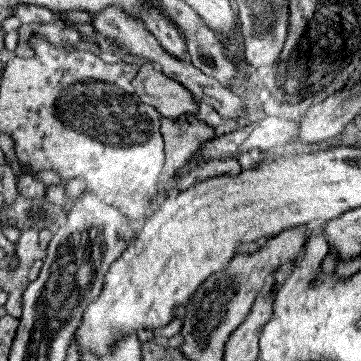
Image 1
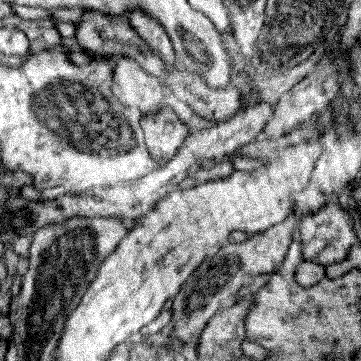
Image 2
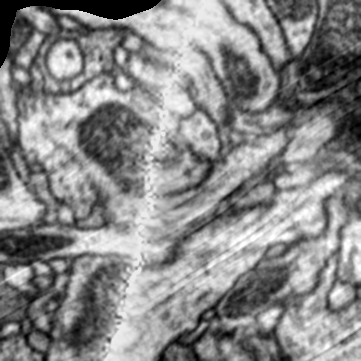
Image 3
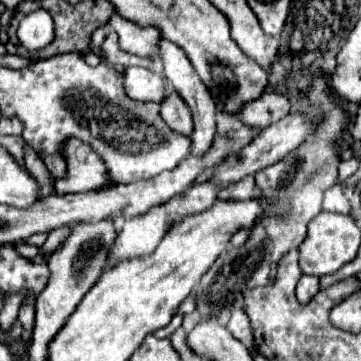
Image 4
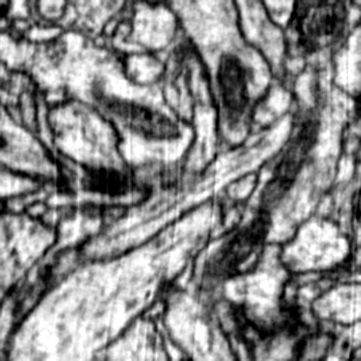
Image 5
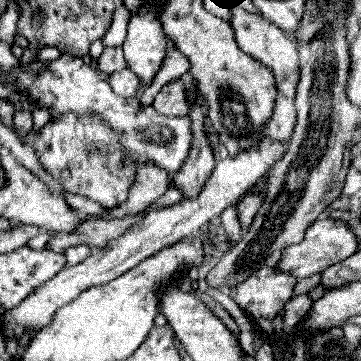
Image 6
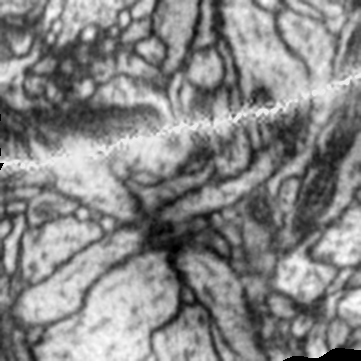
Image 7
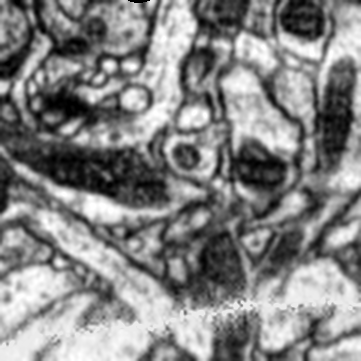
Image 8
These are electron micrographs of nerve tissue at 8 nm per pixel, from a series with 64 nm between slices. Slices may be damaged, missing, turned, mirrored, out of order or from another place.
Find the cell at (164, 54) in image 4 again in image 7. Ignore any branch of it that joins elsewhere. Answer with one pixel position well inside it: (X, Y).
(234, 158)

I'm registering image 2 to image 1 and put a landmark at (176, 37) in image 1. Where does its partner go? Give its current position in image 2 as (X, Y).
(159, 20)

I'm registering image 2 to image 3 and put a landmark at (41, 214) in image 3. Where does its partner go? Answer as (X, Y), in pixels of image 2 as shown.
(0, 188)

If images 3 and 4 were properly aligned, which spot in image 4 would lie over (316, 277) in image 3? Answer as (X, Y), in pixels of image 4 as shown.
(284, 268)

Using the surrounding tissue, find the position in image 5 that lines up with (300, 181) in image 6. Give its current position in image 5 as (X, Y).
(297, 166)

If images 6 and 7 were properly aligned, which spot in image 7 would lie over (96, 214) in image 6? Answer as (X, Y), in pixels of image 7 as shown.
(133, 186)

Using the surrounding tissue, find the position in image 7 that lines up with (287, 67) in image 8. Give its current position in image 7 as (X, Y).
(308, 18)

